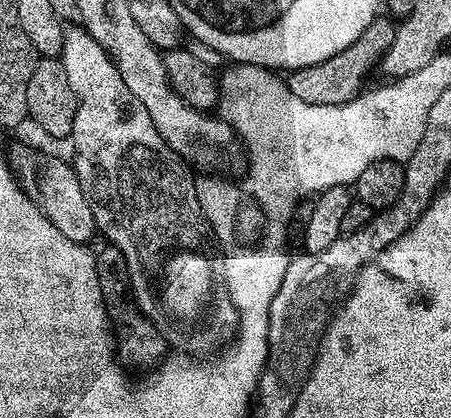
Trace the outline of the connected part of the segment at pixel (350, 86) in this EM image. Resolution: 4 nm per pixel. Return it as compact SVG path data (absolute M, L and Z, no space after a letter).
M389 16L375 17L373 23L364 31L364 35L360 35L360 39L352 43L352 47L344 47L344 51L332 55L332 59L324 59L324 63L289 70L285 78L287 87L292 91L292 95L297 95L304 99L304 103L313 105L348 103L356 99L359 93L363 92L365 85L362 84L369 79L370 72L381 66L386 52L392 47L395 28L395 22Z

